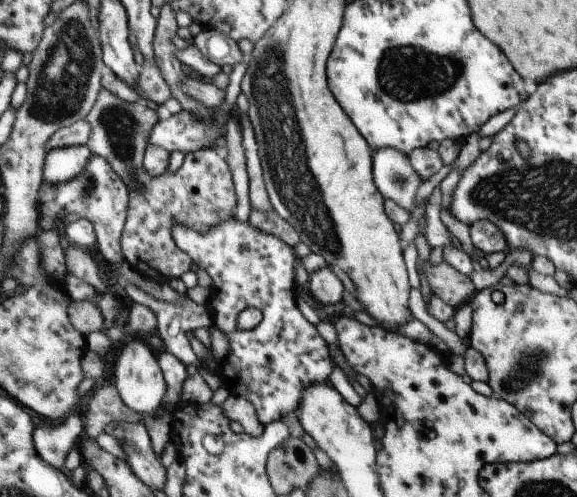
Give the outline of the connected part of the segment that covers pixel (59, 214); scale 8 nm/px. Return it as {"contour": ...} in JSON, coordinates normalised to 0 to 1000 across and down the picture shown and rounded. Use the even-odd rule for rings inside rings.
{"contour":[[[161,312],[154,332],[135,358],[118,368],[101,368],[97,374],[73,368],[66,400],[68,451],[73,463],[109,461],[111,465],[111,457],[118,453],[111,447],[113,439],[120,431],[135,433],[139,441],[158,443],[163,449],[170,473],[168,495],[184,525],[191,531],[217,525],[210,481],[224,431],[224,376],[198,344],[196,332],[177,312]]]}

